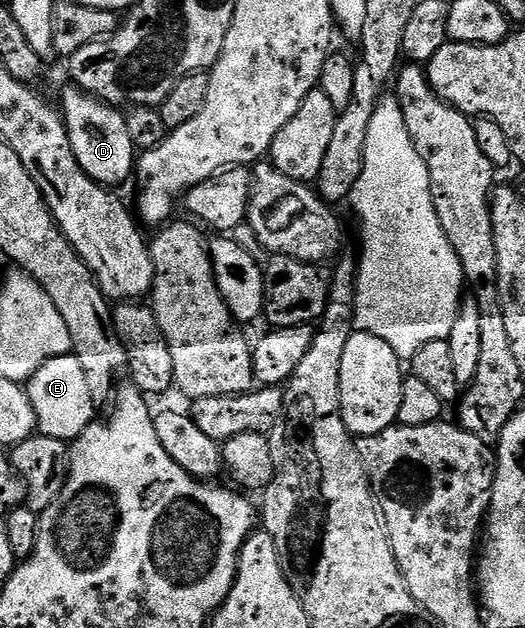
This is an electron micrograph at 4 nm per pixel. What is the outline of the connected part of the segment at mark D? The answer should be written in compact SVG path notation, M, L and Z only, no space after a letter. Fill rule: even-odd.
M68 87L61 93L60 110L63 112L65 130L71 139L71 151L79 159L86 175L97 185L117 187L132 178L139 160L139 150L131 143L127 131L125 113L120 108L106 105L98 97L83 92L76 87Z

